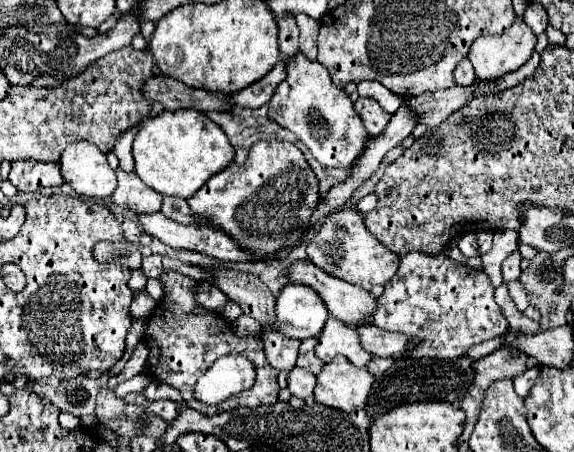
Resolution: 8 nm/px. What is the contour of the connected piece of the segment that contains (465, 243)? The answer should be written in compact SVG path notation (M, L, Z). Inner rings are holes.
M466 233L460 241L458 241L458 247L462 251L462 255L468 255L468 257L476 257L478 251L474 251L474 233Z

